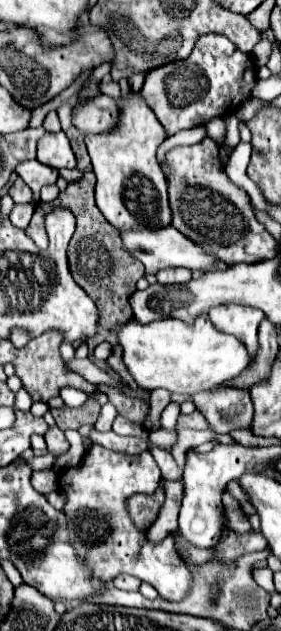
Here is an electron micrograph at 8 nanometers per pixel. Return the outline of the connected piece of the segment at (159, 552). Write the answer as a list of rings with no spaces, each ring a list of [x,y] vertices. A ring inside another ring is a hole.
[[[93,445],[77,467],[59,475],[61,489],[67,495],[63,511],[69,519],[73,547],[93,573],[105,581],[113,581],[119,573],[129,573],[151,583],[163,599],[181,601],[181,597],[189,593],[193,577],[189,567],[177,555],[173,539],[167,537],[157,545],[149,543],[145,531],[133,525],[125,507],[125,499],[133,493],[155,493],[159,481],[161,471],[149,451],[143,451],[135,461],[129,461],[125,455],[101,445]]]

